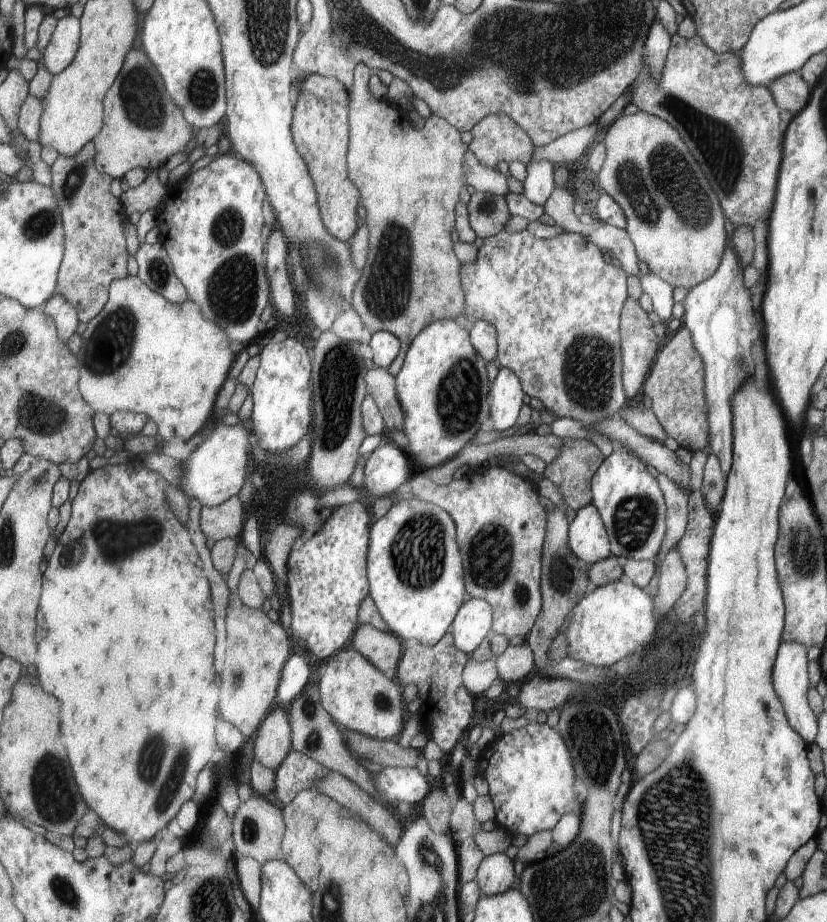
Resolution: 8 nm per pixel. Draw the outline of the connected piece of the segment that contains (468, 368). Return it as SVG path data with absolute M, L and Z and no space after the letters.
M454 320L434 321L409 345L394 382L403 412L402 432L408 440L403 451L414 470L423 472L449 461L475 436L489 412L487 376L485 362L472 346L471 336Z

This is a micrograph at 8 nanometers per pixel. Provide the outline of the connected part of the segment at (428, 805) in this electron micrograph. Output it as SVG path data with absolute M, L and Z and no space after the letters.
M435 786L419 803L421 816L428 822L428 826L436 834L445 834L450 831L447 818L451 812L451 802L441 786Z

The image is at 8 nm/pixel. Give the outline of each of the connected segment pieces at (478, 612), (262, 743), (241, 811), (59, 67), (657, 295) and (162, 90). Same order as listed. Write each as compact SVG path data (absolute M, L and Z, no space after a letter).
M471 597L459 609L449 626L453 646L465 654L471 653L491 632L492 607L482 599Z
M274 708L261 722L260 729L253 742L253 760L263 768L275 771L289 750L289 722L287 714L281 708Z
M251 796L245 802L239 802L231 816L230 838L235 846L234 854L237 857L253 858L259 865L267 860L281 859L281 836L284 826L281 818L280 805L270 804L266 799L259 796Z
M68 15L60 19L51 42L44 49L43 66L52 74L61 74L77 57L81 43L81 20Z
M650 271L649 274L641 275L638 280L642 293L647 294L651 300L651 311L657 315L661 322L667 322L674 304L673 298L671 298L673 287Z
M143 48L129 50L120 77L105 94L104 112L104 129L92 142L96 143L97 170L113 179L122 179L137 167L146 172L157 171L196 138L196 129L185 120L184 111L169 96L163 76Z

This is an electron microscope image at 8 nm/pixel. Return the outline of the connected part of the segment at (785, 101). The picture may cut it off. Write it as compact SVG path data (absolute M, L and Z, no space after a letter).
M798 71L783 74L767 88L772 91L777 106L793 115L805 107L811 94L811 89L805 84L805 80Z

